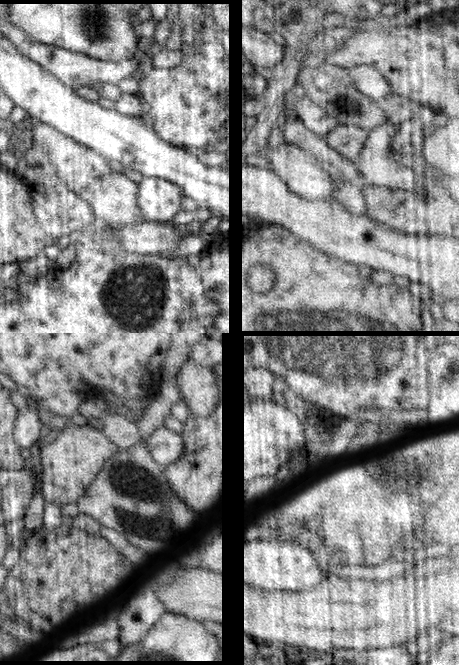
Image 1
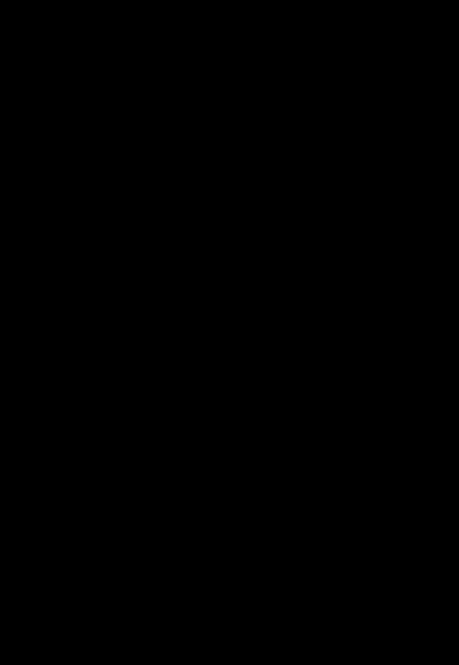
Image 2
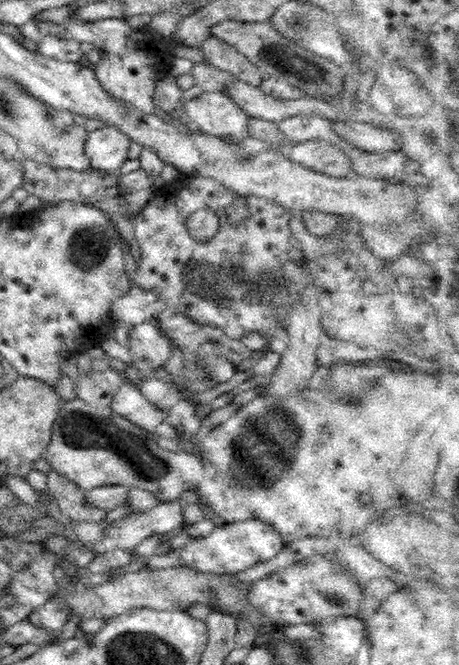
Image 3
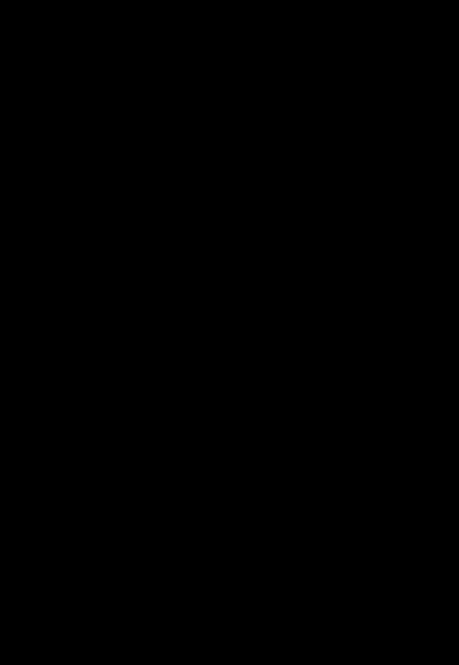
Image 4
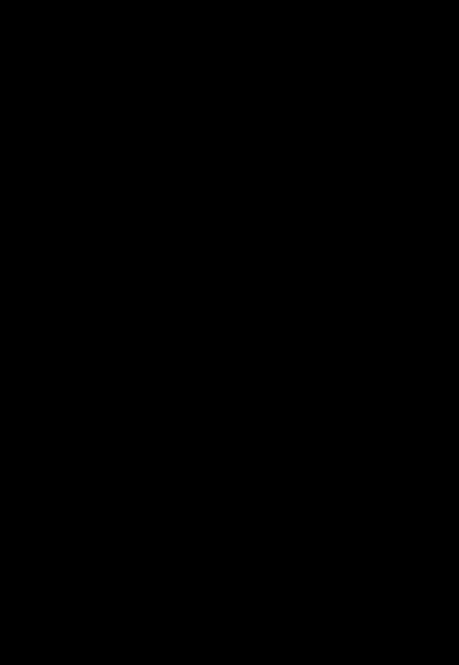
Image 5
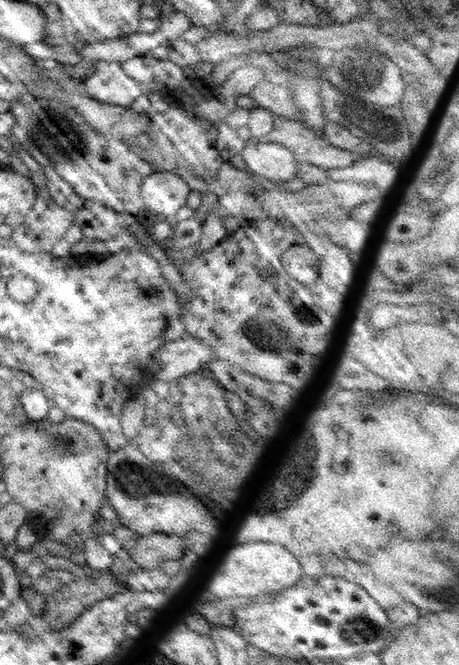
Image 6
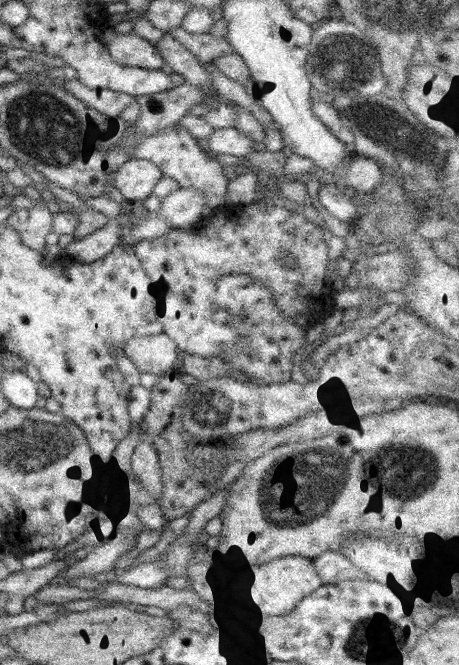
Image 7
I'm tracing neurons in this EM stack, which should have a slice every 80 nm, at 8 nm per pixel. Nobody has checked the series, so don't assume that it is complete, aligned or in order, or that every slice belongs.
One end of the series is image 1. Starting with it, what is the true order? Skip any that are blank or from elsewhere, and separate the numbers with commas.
1, 3, 6, 7

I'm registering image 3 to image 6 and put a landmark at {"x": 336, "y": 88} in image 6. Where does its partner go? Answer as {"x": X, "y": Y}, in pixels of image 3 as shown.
{"x": 271, "y": 38}

